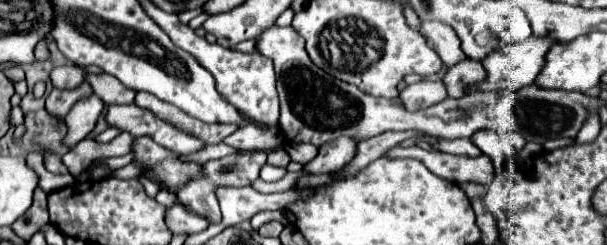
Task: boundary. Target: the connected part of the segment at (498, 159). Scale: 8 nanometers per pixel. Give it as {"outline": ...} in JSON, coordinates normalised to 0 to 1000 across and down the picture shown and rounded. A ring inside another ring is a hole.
{"outline":[[[786,531],[776,555],[776,571],[779,571],[779,588],[786,588],[792,604],[796,629],[802,629],[812,653],[815,686],[825,686],[832,669],[832,653],[839,653],[839,637],[842,637],[842,620],[829,612],[822,555],[812,531]]]}

